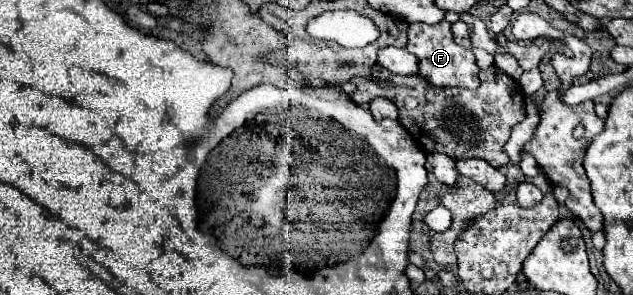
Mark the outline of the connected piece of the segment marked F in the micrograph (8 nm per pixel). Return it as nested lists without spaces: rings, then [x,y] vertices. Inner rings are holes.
[[[441,21],[437,25],[411,23],[405,49],[419,59],[419,75],[427,77],[427,81],[431,81],[431,85],[435,85],[435,87],[469,87],[469,89],[479,87],[479,77],[477,77],[479,69],[475,65],[475,55],[453,41],[451,25],[447,21]]]

